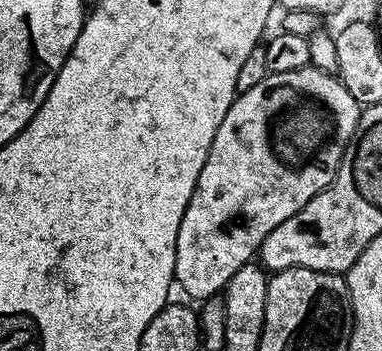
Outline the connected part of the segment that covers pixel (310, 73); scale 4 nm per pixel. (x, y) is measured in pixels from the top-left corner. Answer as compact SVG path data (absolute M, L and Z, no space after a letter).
M310 65L295 68L295 72L270 73L262 82L255 84L255 88L240 91L233 99L227 116L221 118L219 132L215 132L215 140L209 149L207 164L203 164L203 172L199 172L195 192L191 192L191 200L187 204L187 208L183 212L183 220L179 224L177 247L175 248L175 272L173 273L179 290L181 286L183 293L190 294L191 297L197 298L196 300L210 298L213 294L221 294L231 280L231 276L235 276L235 272L239 272L239 268L243 268L243 264L254 261L258 257L263 240L270 232L279 228L279 224L283 224L283 220L295 216L295 212L299 212L299 208L303 208L303 204L307 204L307 200L311 200L333 183L333 178L337 175L337 169L345 155L345 149L349 147L349 141L353 138L355 128L359 124L362 109L363 107L355 100L355 96L351 96L351 92L347 92L347 88L336 74L328 74Z

